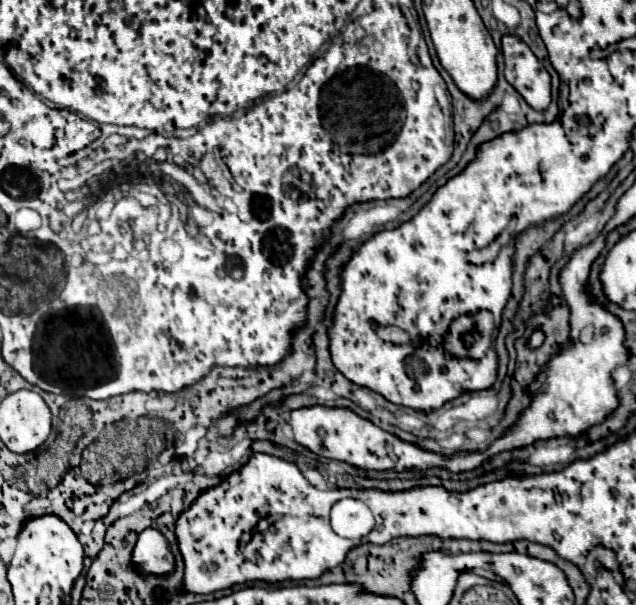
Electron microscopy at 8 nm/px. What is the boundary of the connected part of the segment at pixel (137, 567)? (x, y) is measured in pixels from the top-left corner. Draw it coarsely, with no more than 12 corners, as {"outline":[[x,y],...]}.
{"outline":[[147,528],[133,548],[139,576],[169,576],[175,556],[159,530]]}

